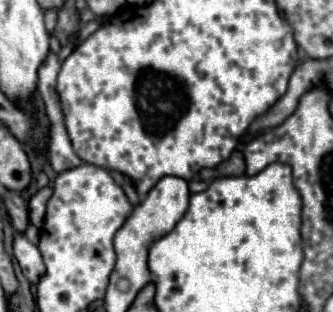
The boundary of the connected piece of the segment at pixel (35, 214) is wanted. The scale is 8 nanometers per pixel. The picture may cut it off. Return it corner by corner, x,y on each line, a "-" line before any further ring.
42,188
42,190
38,190
38,194
32,196
30,202
28,202
28,208
30,208
30,222
32,222
36,228
42,226
44,210
46,210
46,202
48,202
50,194
52,194
50,188

